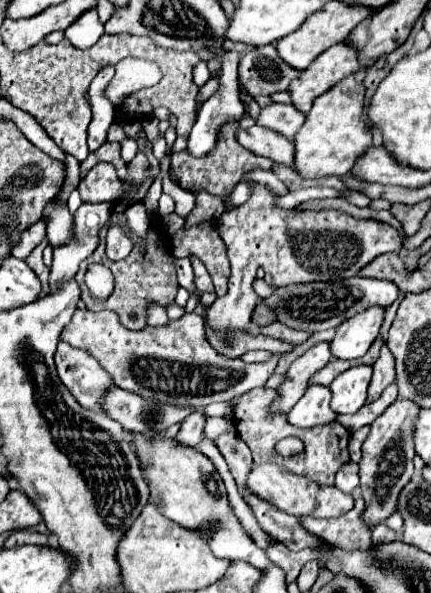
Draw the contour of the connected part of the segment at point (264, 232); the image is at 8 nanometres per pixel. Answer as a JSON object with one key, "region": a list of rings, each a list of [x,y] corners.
{"region":[[[257,183],[253,195],[247,203],[227,211],[219,219],[219,235],[227,245],[229,261],[231,261],[231,277],[229,277],[229,291],[225,297],[215,299],[213,305],[205,307],[207,325],[215,331],[249,331],[251,315],[258,301],[258,295],[252,288],[257,269],[263,267],[265,273],[273,277],[273,283],[289,285],[289,283],[309,283],[309,281],[337,281],[355,277],[361,267],[373,261],[377,255],[385,253],[385,249],[395,251],[401,247],[401,235],[387,227],[381,221],[373,219],[355,219],[347,213],[335,209],[321,209],[321,211],[289,211],[275,207],[277,195],[271,193],[265,185]]]}

